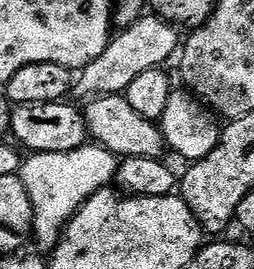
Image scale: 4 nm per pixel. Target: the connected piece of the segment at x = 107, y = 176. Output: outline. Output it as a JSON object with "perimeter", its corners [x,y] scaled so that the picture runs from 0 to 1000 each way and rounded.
{"perimeter":[[[390,539],[276,554],[276,569],[126,569],[83,602],[71,647],[134,770],[118,874],[161,937],[197,941],[220,922],[256,836],[343,740],[413,706],[453,669],[469,621],[465,580]]]}

